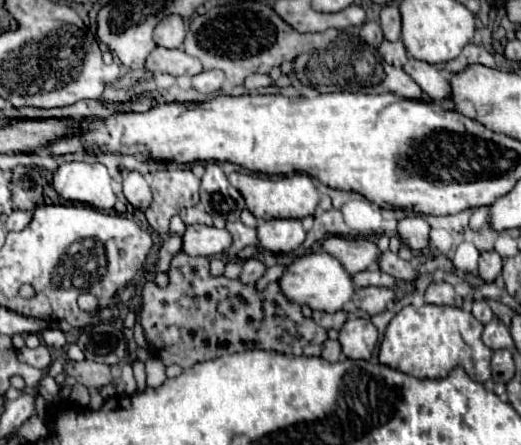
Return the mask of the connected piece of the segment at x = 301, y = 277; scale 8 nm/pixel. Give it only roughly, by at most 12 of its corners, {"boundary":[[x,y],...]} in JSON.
{"boundary":[[326,252],[294,258],[278,284],[290,302],[338,312],[352,276]]}

